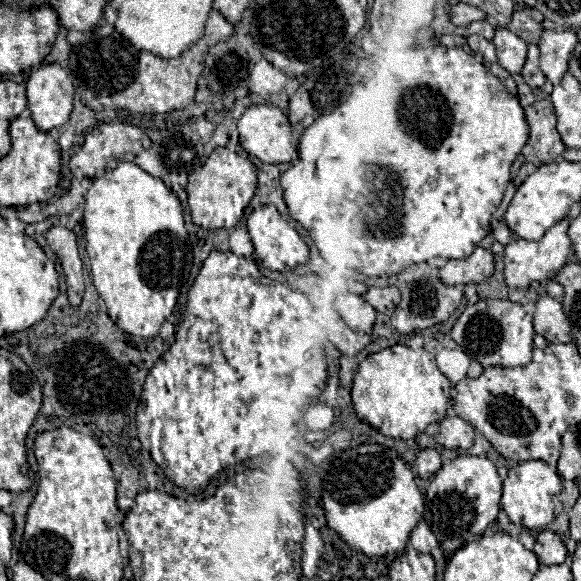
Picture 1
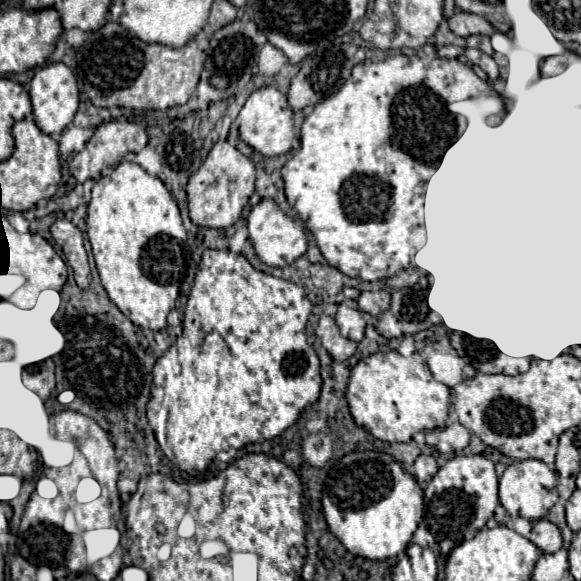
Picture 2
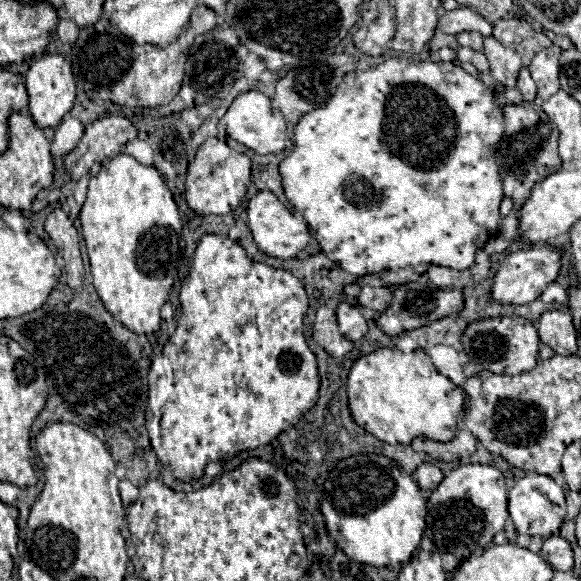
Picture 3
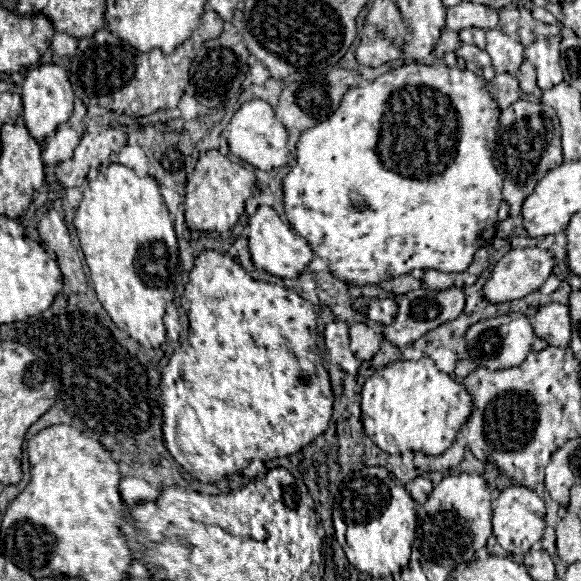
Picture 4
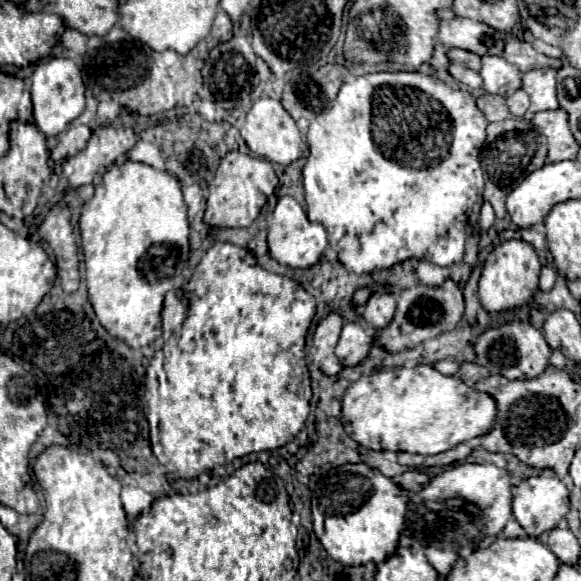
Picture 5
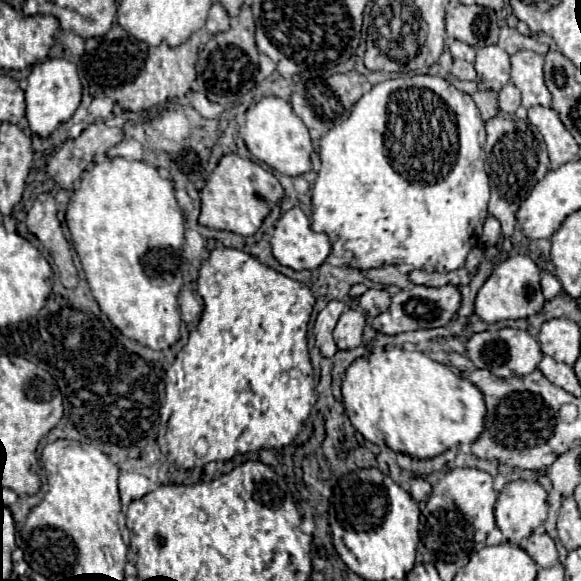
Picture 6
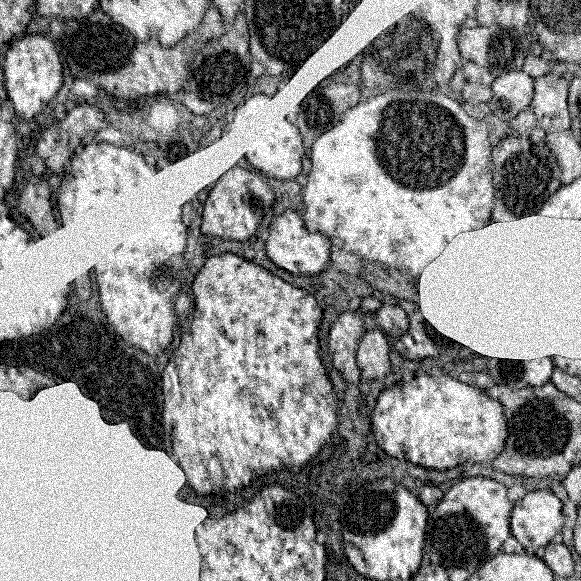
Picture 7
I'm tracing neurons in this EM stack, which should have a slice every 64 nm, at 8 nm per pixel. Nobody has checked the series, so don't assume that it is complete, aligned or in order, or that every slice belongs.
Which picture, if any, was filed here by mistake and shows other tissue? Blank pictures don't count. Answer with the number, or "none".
none

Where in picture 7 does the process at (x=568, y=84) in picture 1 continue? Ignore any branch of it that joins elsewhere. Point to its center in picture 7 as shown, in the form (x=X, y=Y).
(x=574, y=163)

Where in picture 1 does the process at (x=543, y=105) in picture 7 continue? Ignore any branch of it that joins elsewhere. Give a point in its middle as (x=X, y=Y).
(x=556, y=46)

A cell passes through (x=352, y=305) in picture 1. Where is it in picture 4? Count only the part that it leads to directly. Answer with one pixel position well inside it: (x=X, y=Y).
(x=365, y=343)

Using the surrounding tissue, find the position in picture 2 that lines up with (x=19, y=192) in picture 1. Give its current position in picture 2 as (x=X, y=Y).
(x=24, y=191)

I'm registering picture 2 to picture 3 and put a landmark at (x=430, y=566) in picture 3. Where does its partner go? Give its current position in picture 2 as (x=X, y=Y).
(x=426, y=556)

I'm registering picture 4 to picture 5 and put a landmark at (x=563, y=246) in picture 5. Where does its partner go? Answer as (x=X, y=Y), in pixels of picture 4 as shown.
(x=577, y=254)

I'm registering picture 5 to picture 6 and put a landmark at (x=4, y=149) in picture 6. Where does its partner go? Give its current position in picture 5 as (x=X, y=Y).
(x=15, y=153)

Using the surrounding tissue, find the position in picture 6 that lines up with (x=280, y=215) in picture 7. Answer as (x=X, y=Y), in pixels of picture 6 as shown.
(x=287, y=214)

